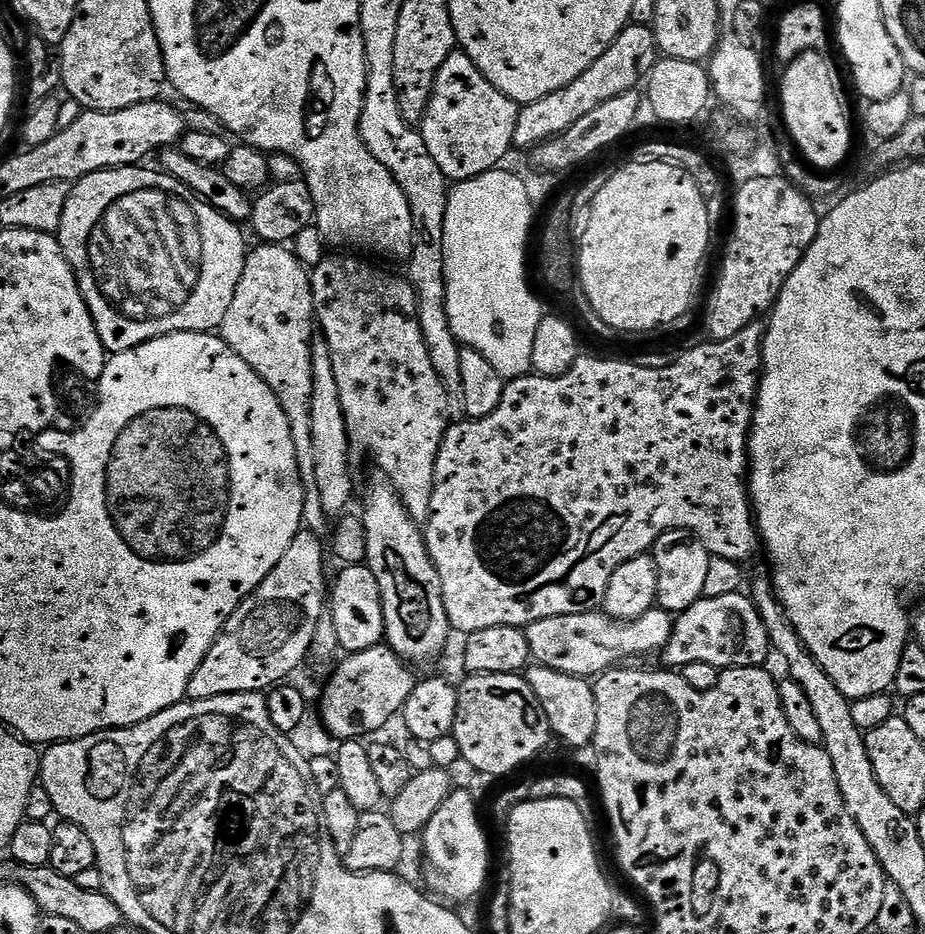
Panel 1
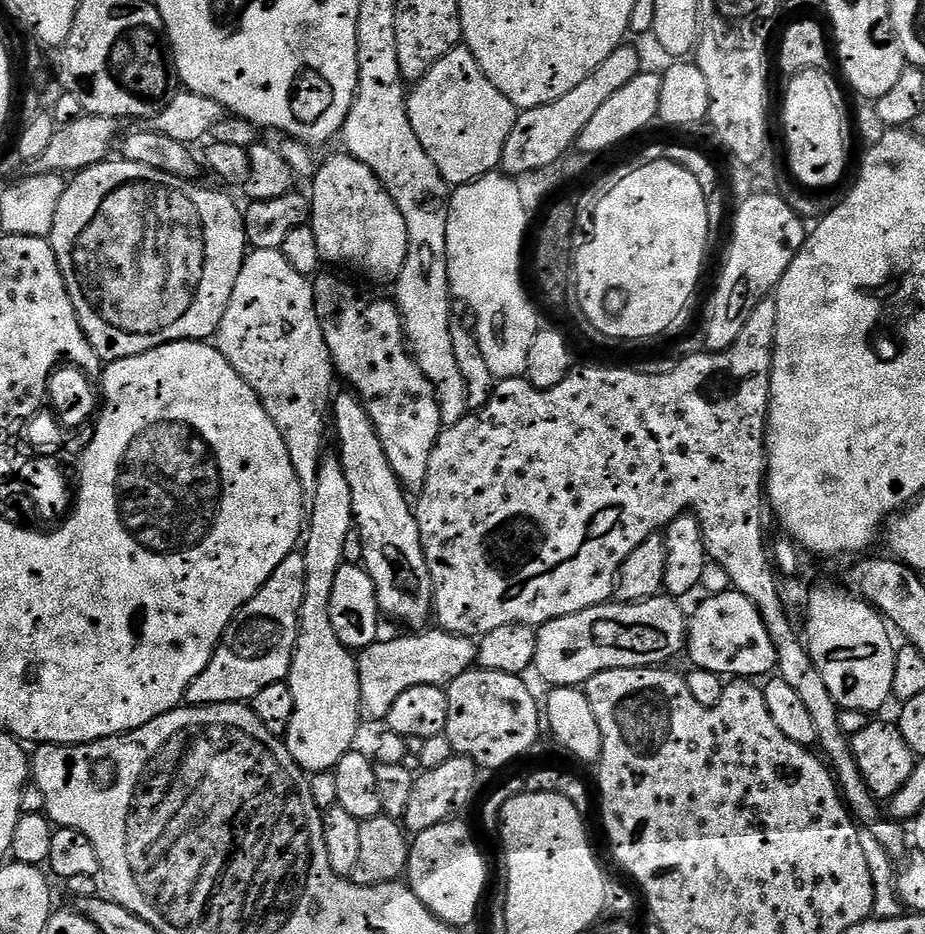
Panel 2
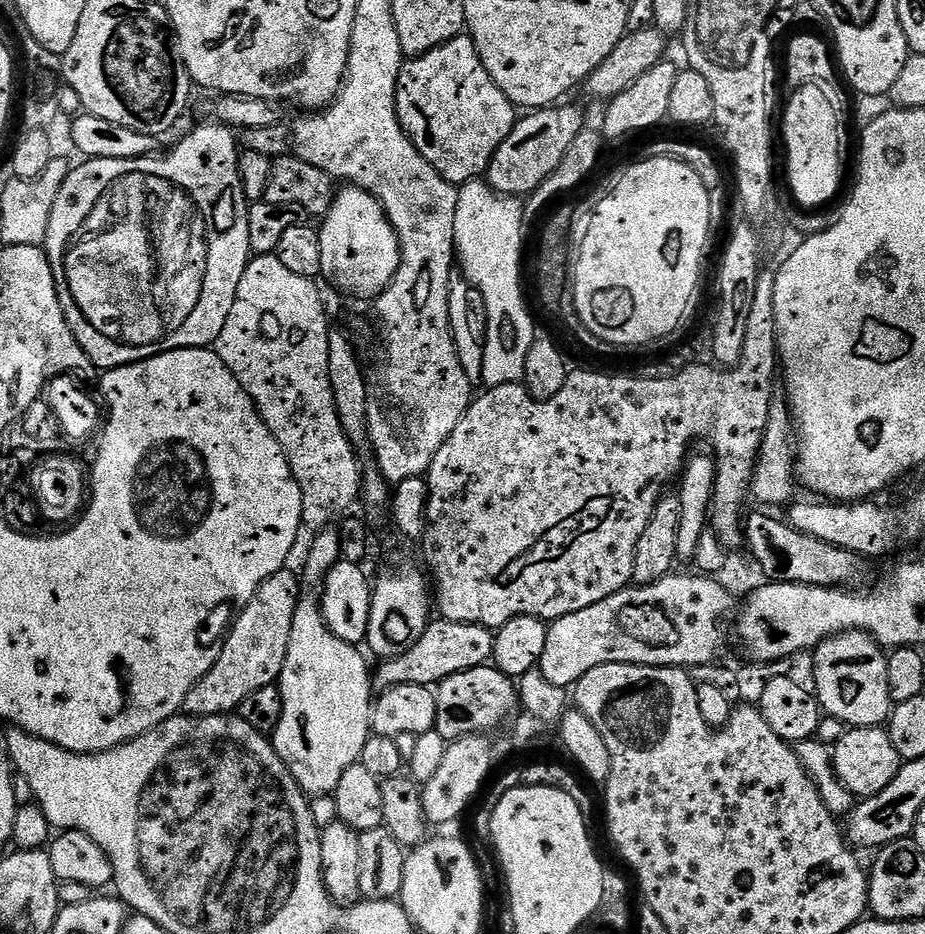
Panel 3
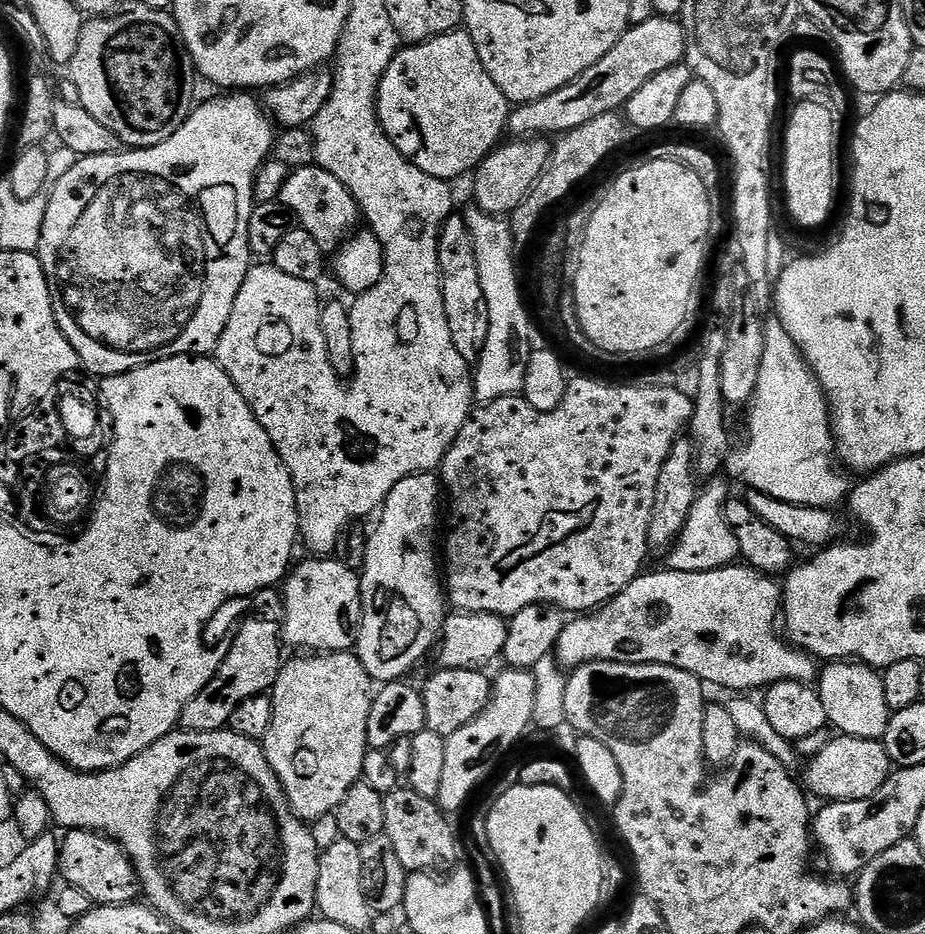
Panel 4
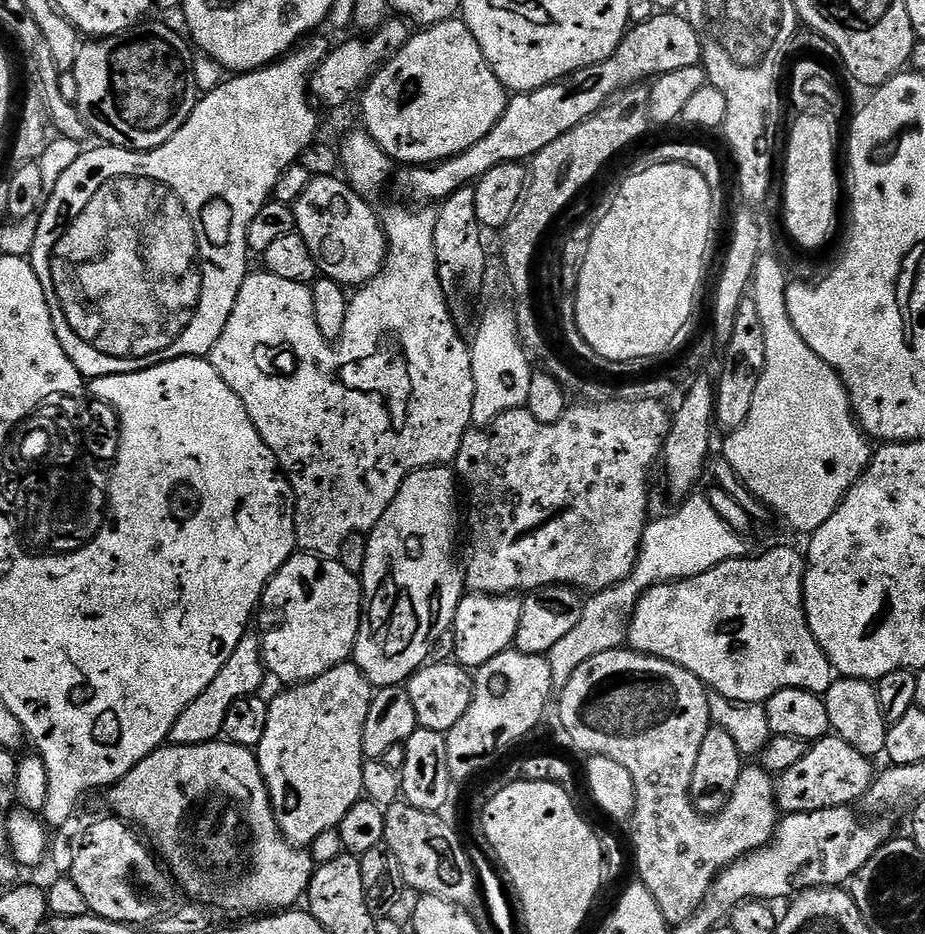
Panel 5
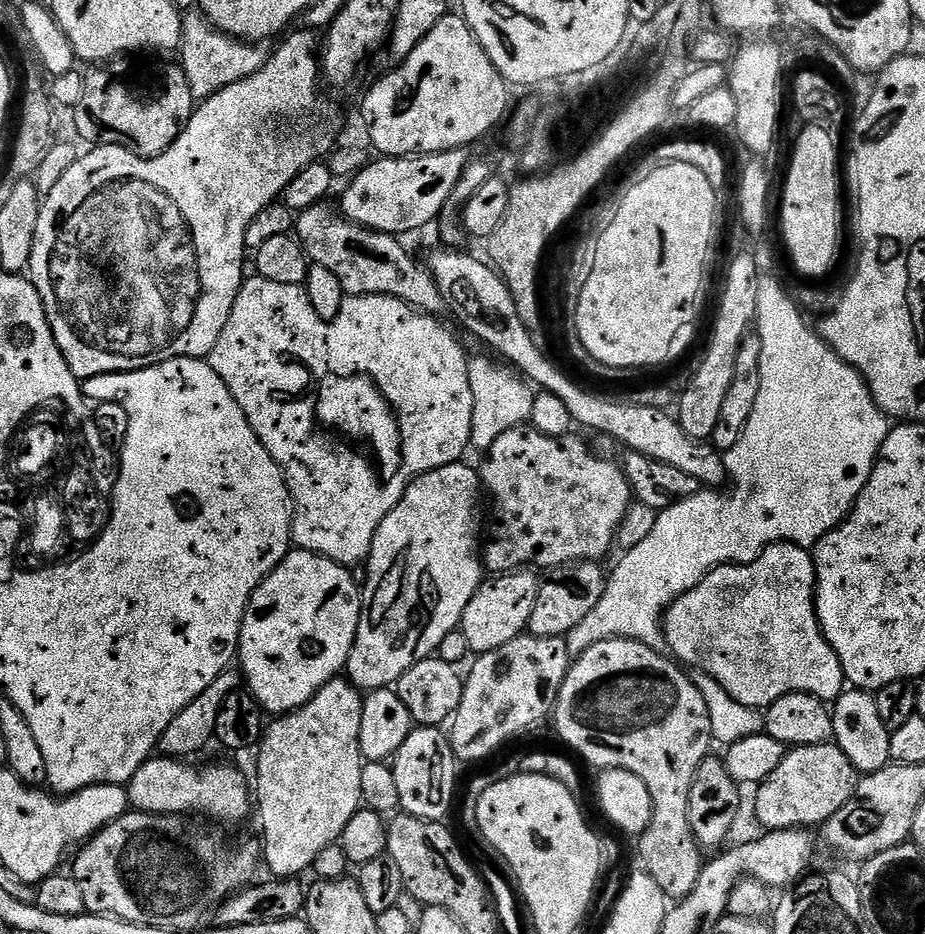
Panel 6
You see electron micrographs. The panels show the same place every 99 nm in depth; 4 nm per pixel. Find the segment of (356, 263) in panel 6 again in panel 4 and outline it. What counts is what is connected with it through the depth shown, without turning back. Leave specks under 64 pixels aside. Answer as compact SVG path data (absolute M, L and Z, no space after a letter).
M319 166L291 169L280 191L279 201L292 211L295 223L314 237L314 242L322 246L325 254L335 253L357 231L356 223L362 220L361 210L350 190L342 186L334 174Z

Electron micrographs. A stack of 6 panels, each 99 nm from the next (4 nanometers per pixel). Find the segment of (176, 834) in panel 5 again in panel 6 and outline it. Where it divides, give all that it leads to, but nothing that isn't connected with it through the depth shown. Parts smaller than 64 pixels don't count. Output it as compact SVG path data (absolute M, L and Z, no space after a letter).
M149 758L126 785L129 805L135 811L167 816L209 816L224 824L240 824L247 818L248 811L253 811L254 796L250 791L249 777L247 780L234 765L208 764L196 769L192 762L180 758L156 759Z

